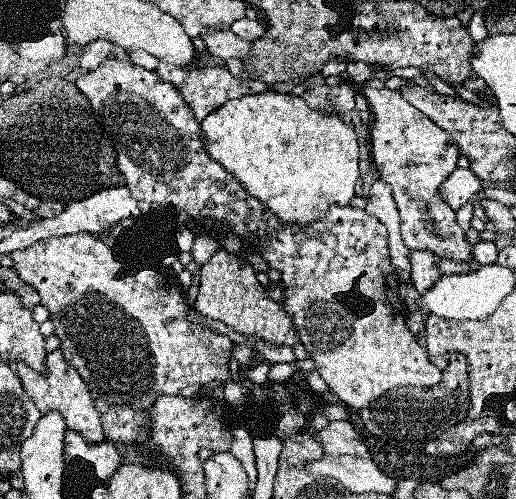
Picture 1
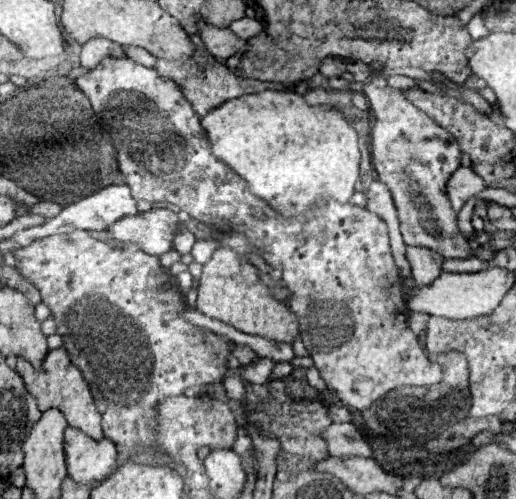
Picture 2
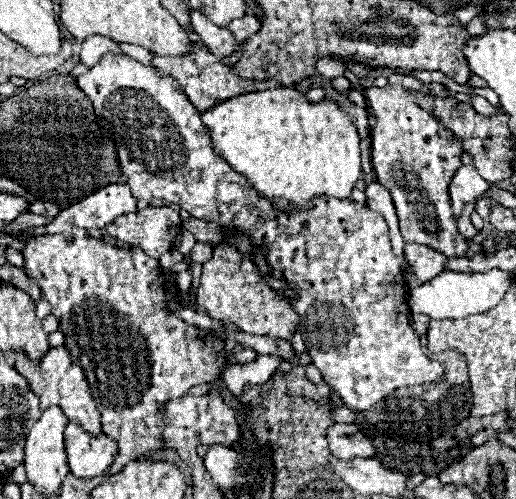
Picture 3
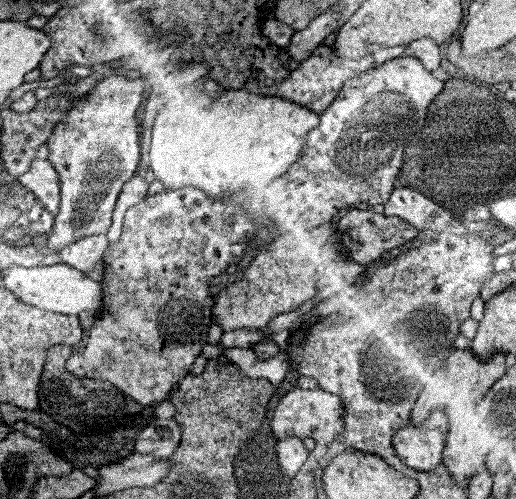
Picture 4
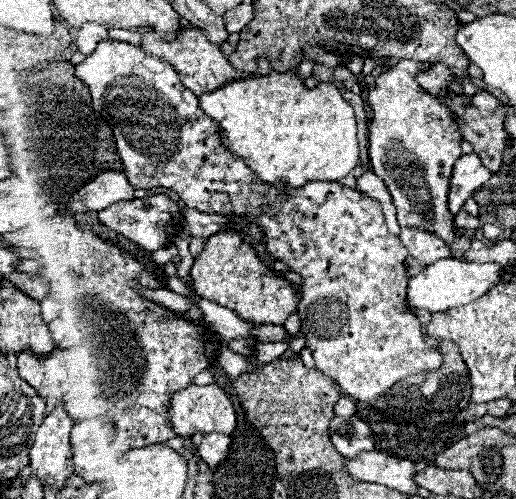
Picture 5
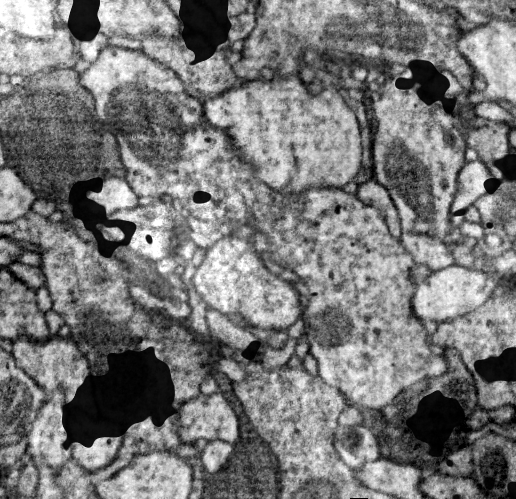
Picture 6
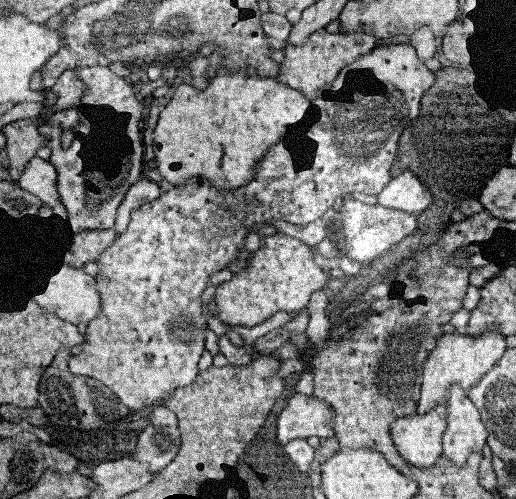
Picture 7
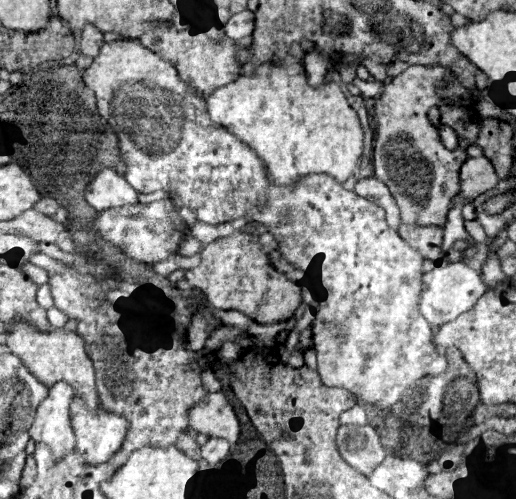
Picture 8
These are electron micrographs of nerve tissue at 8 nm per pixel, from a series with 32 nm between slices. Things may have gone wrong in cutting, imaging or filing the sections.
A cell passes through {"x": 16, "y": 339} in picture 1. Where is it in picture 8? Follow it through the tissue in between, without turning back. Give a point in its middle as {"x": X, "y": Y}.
{"x": 16, "y": 296}

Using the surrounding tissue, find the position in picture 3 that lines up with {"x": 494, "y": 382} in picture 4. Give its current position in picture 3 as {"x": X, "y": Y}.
{"x": 25, "y": 376}

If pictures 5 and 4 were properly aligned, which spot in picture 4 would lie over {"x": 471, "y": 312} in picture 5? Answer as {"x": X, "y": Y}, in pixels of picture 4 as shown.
{"x": 36, "y": 316}

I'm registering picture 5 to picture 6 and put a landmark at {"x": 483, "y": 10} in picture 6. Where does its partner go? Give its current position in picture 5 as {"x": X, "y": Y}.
{"x": 480, "y": 1}

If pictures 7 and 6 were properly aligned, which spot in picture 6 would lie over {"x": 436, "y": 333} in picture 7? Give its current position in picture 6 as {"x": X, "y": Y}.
{"x": 79, "y": 333}

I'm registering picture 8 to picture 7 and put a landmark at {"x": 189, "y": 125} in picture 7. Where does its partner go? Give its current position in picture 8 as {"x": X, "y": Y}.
{"x": 326, "y": 125}

